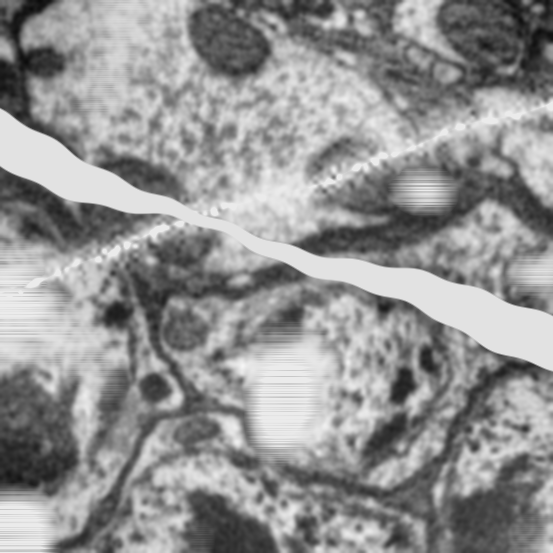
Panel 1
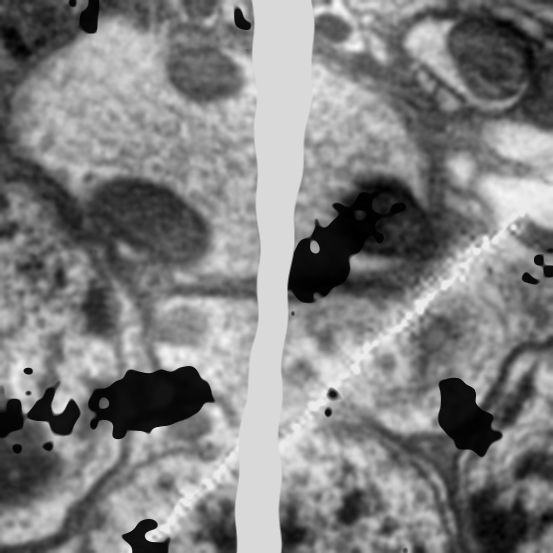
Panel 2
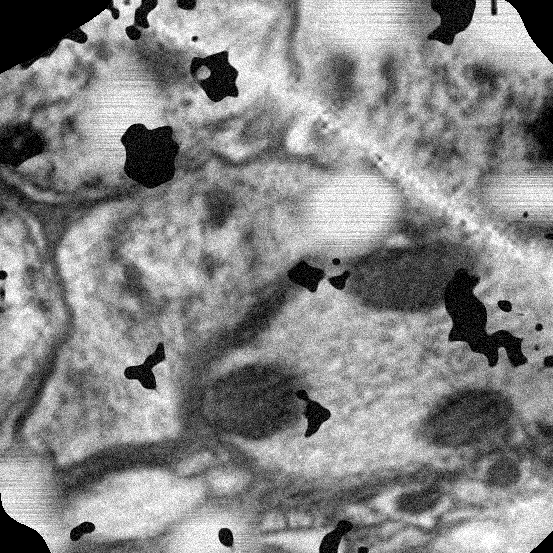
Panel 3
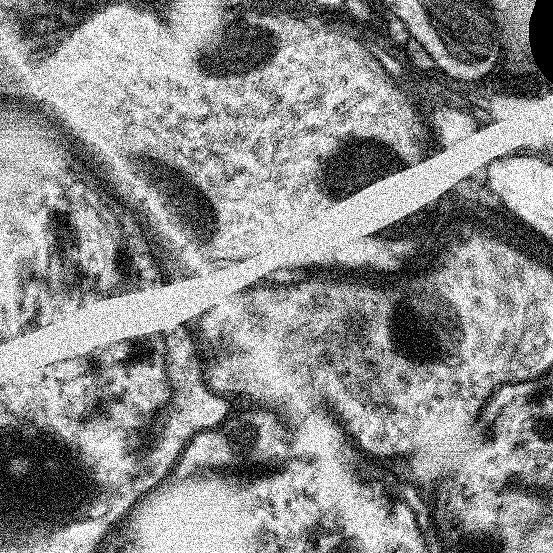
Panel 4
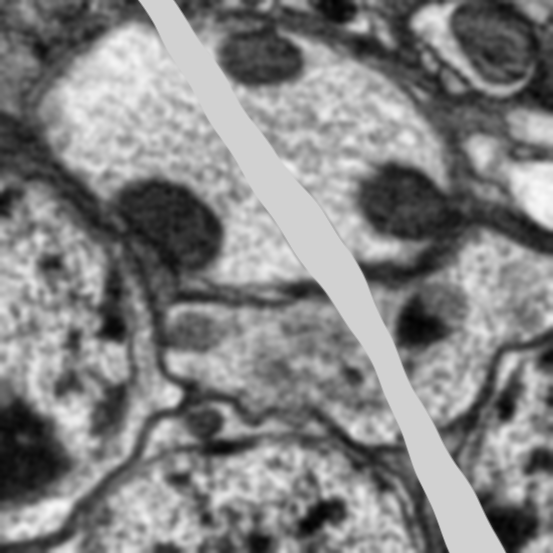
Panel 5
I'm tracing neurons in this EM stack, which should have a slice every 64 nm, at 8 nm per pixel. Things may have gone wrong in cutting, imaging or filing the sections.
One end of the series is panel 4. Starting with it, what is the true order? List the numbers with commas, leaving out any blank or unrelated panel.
4, 5, 2, 3, 1

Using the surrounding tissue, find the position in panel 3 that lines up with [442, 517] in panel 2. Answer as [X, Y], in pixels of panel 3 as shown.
[17, 173]

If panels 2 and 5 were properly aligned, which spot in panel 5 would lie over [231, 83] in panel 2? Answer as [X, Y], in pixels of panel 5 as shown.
[286, 65]

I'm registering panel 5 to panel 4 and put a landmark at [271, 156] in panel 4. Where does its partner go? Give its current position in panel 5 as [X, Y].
[314, 167]

